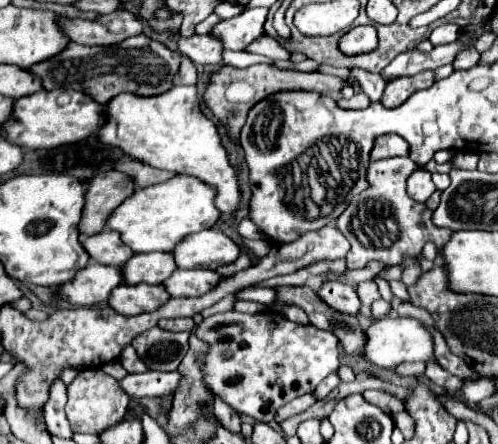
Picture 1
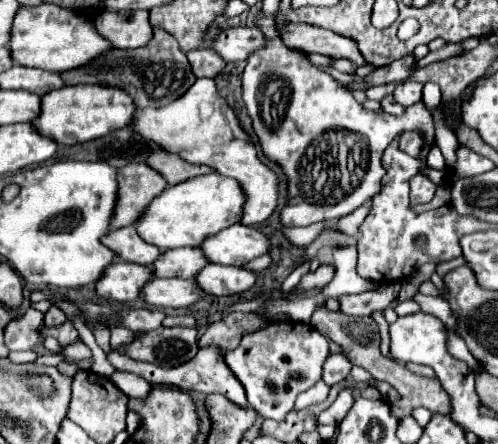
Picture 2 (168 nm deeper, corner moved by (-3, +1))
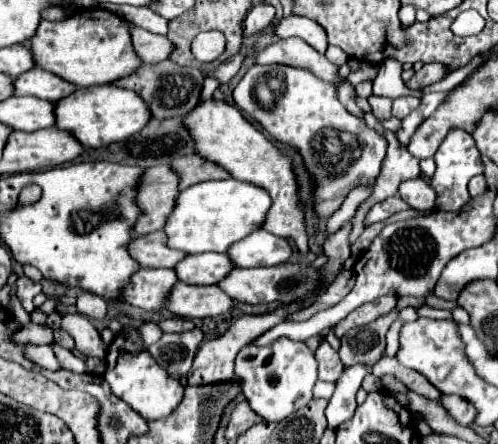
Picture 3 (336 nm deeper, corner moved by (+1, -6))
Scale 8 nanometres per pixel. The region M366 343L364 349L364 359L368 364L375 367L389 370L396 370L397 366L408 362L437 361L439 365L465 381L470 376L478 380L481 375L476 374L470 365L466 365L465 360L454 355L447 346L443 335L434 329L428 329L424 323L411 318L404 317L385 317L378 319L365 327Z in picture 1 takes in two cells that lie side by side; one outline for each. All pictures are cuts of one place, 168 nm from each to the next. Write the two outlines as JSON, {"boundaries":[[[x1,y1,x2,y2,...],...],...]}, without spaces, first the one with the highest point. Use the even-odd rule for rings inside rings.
{"boundaries":[[[385,317,378,319,365,327,366,343,364,359,368,364,389,370,396,370,397,366,408,362,436,361,434,354,434,339,424,323,411,318]],[[434,329,429,330,434,339,434,354,436,354,436,361,443,369,449,371,450,374,456,375,463,381,470,376,476,380,481,378,481,375,476,374,476,372,470,368,470,365,466,365,465,360,461,360,461,357,457,357,457,355,452,353,449,346,447,346,446,339,443,338,440,332]]]}

